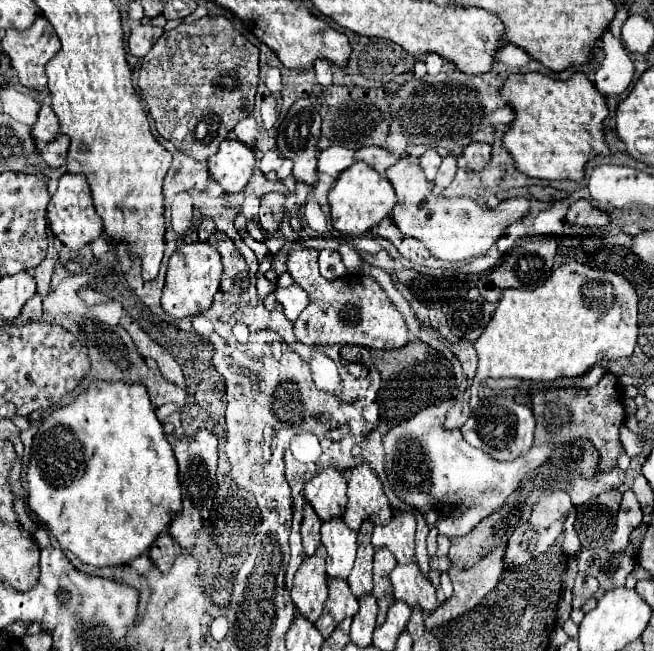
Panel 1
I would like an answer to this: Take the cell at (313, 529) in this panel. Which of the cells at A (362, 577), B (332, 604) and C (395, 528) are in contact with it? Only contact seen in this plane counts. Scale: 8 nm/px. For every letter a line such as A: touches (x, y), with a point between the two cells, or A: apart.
A: apart
B: apart
C: apart

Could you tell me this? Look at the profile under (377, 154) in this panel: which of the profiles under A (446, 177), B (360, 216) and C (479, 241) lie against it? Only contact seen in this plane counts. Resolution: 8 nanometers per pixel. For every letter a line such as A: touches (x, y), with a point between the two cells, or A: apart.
A: apart
B: touches (370, 166)
C: touches (389, 166)

